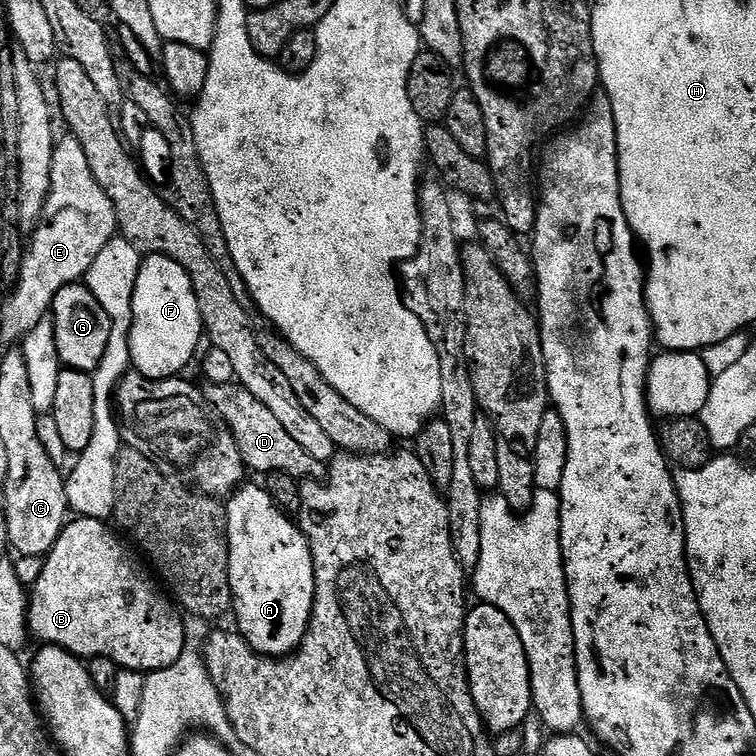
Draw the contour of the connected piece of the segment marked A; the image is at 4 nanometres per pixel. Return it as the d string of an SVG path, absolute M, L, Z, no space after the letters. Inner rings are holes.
M245 483L226 507L234 616L240 619L239 635L245 636L262 656L287 658L304 643L312 626L316 606L312 545L301 525L295 524L276 505L275 498L256 484Z

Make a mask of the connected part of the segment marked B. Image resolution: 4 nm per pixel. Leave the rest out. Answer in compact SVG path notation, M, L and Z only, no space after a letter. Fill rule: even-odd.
M81 516L73 519L62 530L62 534L58 538L58 542L49 553L45 572L42 578L38 579L34 589L30 594L30 632L33 637L36 636L41 641L41 645L57 644L60 648L74 656L81 658L91 658L94 656L111 656L114 663L120 665L121 669L130 671L138 671L142 673L157 672L163 668L174 666L174 662L178 662L178 658L184 653L186 647L186 620L182 615L181 609L174 603L173 597L158 583L157 577L146 567L145 561L141 559L135 551L131 552L114 533L108 529L109 525L103 520L92 520L90 517Z

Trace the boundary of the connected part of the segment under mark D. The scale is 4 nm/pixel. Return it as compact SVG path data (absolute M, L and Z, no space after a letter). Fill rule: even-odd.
M208 384L206 395L215 412L234 434L245 465L251 471L253 468L256 472L285 472L286 475L300 480L299 482L308 482L325 475L325 461L314 458L294 438L294 434L290 434L290 430L286 430L286 426L278 422L278 417L266 405L258 402L258 398L254 398L254 394L250 394L250 390L246 390L243 384Z

